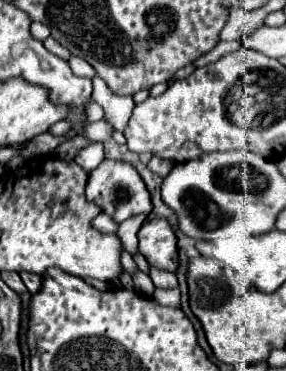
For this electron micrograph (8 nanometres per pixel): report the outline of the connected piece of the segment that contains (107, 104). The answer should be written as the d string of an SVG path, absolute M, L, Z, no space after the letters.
M100 77L94 79L92 99L102 105L104 119L108 123L112 123L112 127L116 131L124 131L124 127L132 115L132 109L134 109L134 99L132 97L118 97L116 93L112 93L106 87L106 83Z

